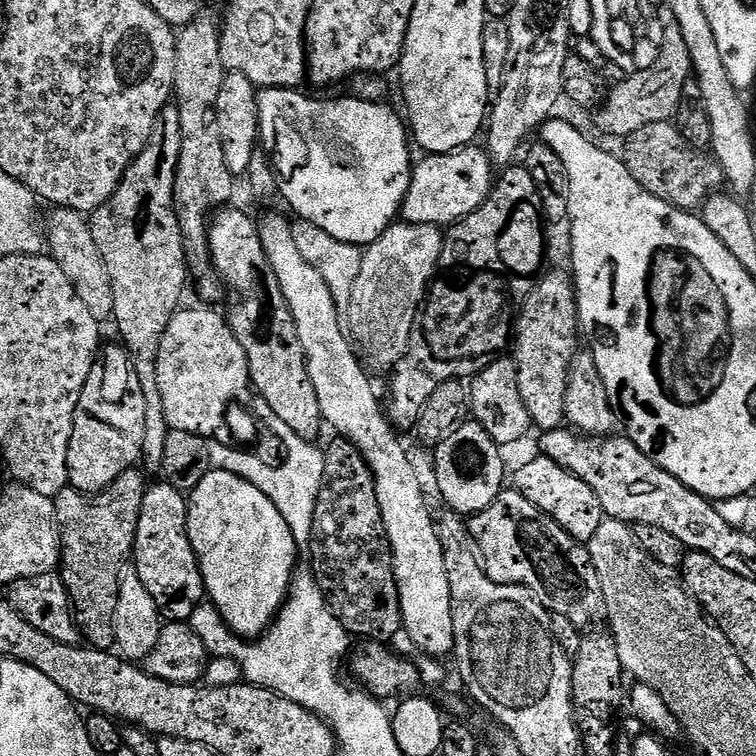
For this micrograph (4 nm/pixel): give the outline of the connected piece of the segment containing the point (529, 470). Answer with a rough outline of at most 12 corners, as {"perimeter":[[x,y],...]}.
{"perimeter":[[549,456],[517,470],[515,491],[576,540],[606,518],[598,494]]}

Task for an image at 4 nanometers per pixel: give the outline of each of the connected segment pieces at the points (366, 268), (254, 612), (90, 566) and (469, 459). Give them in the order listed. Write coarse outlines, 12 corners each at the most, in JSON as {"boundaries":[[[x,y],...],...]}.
{"boundaries":[[[396,222],[367,245],[346,328],[395,369],[441,267],[439,227]],[[258,486],[188,496],[207,599],[248,642],[280,615],[294,534]],[[149,485],[55,496],[58,574],[81,637],[108,650]],[[469,422],[435,447],[436,488],[453,513],[505,491],[501,445]]]}

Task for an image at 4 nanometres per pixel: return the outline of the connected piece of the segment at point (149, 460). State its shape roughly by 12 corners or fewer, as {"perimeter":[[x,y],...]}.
{"perimeter":[[160,121],[90,223],[114,325],[146,394],[142,464],[169,434],[156,359],[190,284],[176,175]]}

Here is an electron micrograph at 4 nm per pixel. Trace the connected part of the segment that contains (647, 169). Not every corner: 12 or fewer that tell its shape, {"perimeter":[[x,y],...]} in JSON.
{"perimeter":[[675,123],[627,137],[622,159],[650,194],[683,212],[725,187]]}

